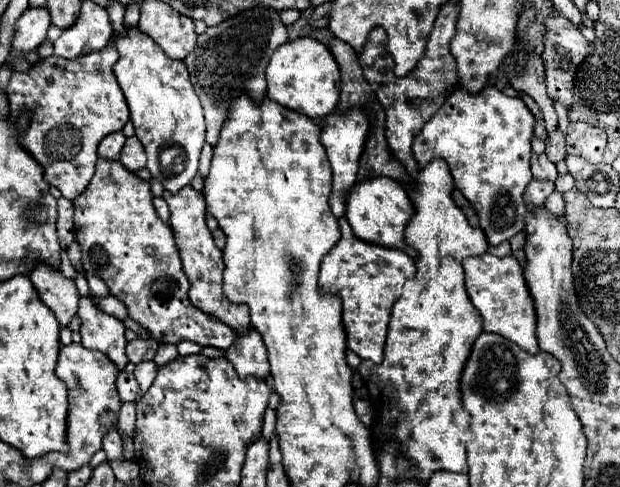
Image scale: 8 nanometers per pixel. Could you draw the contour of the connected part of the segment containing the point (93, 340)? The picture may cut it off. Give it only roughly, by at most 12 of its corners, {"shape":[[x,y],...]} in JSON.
{"shape":[[79,299],[83,347],[127,365],[125,325]]}

